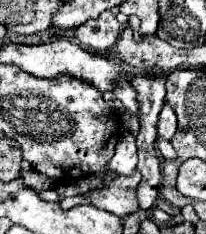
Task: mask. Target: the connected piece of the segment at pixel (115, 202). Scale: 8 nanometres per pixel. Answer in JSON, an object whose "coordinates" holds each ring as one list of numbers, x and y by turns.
{"coordinates":[[134,171,130,177,114,175,112,181,118,181,118,189,108,189,108,185,104,185,102,189,92,189,86,193,86,197,90,199,90,205,98,209,106,209,118,217,134,213,138,209,136,187,140,183,140,173]]}

